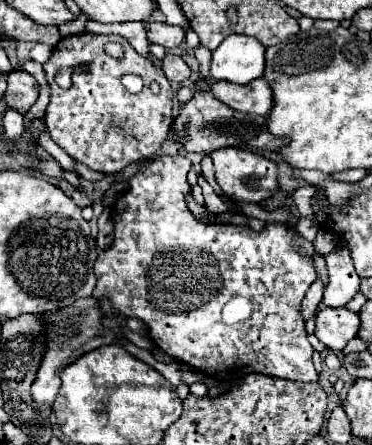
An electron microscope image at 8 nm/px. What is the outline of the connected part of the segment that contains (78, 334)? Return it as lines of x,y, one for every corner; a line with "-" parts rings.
95,296
81,298
81,300
73,302
71,306
55,310
53,314
43,314
39,318
45,320
45,338
47,340
45,340
43,360
37,370
37,378
31,386
31,394
33,394
35,402
39,402
39,404
53,404
53,400
59,392
59,386
61,386
59,372
63,368
67,368
69,364
73,364
85,352
91,352
103,344
113,344
113,342
117,342
117,338
113,338
113,334
105,334
105,330
101,330
101,304

